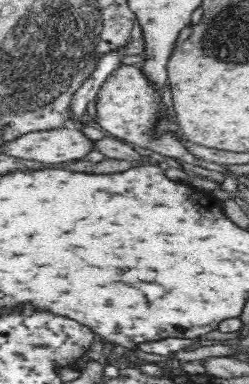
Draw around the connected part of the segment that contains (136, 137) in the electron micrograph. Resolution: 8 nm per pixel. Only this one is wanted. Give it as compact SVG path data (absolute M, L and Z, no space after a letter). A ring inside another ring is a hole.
M135 65L119 67L112 70L112 74L100 86L95 99L96 116L94 117L94 125L107 136L149 148L154 150L155 155L169 156L188 164L195 158L188 153L188 149L172 133L164 133L157 139L154 139L154 135L152 135L154 124L156 124L156 112L160 112L160 110L166 112L166 104L162 99L161 94L148 83L148 79L140 71L140 68Z

